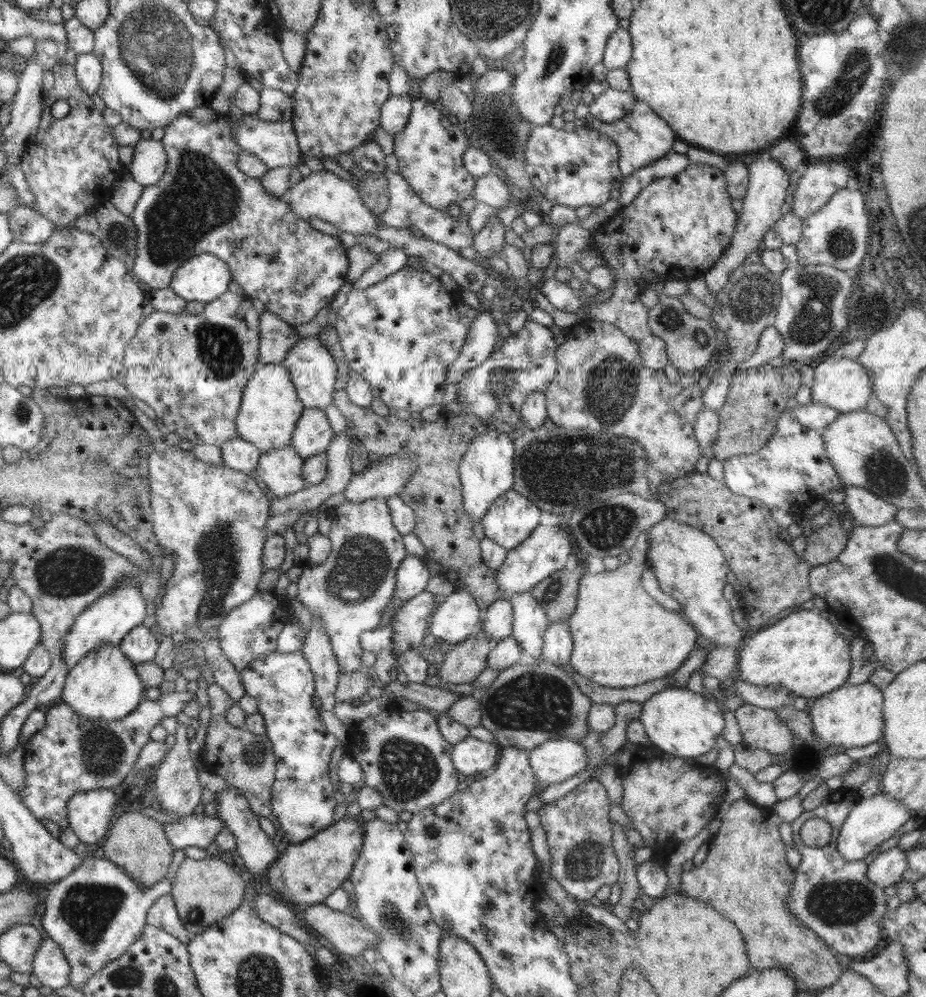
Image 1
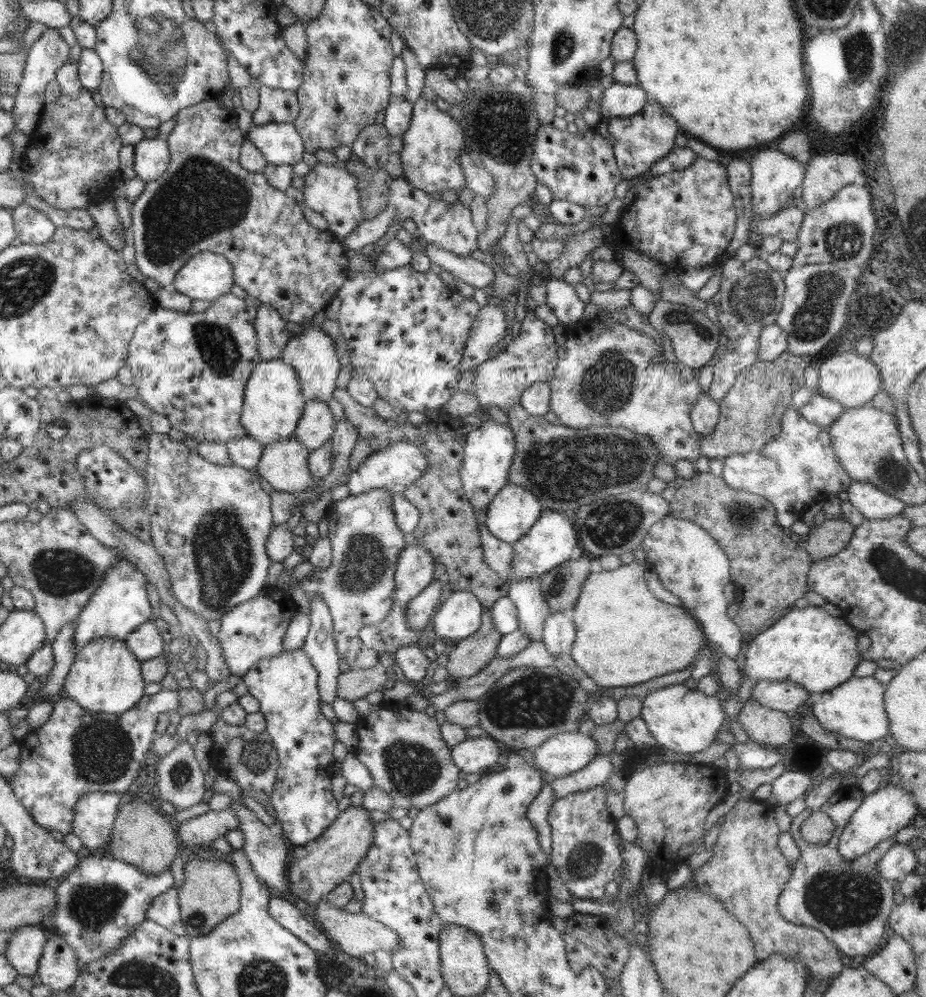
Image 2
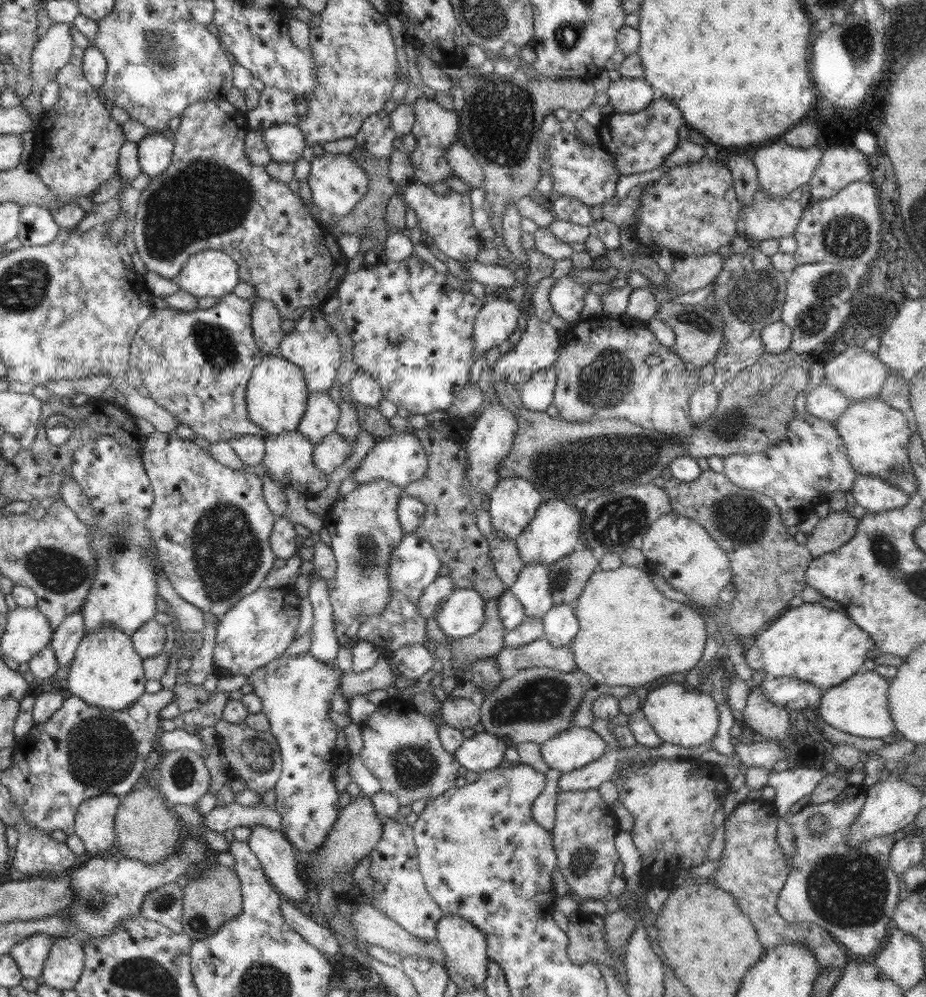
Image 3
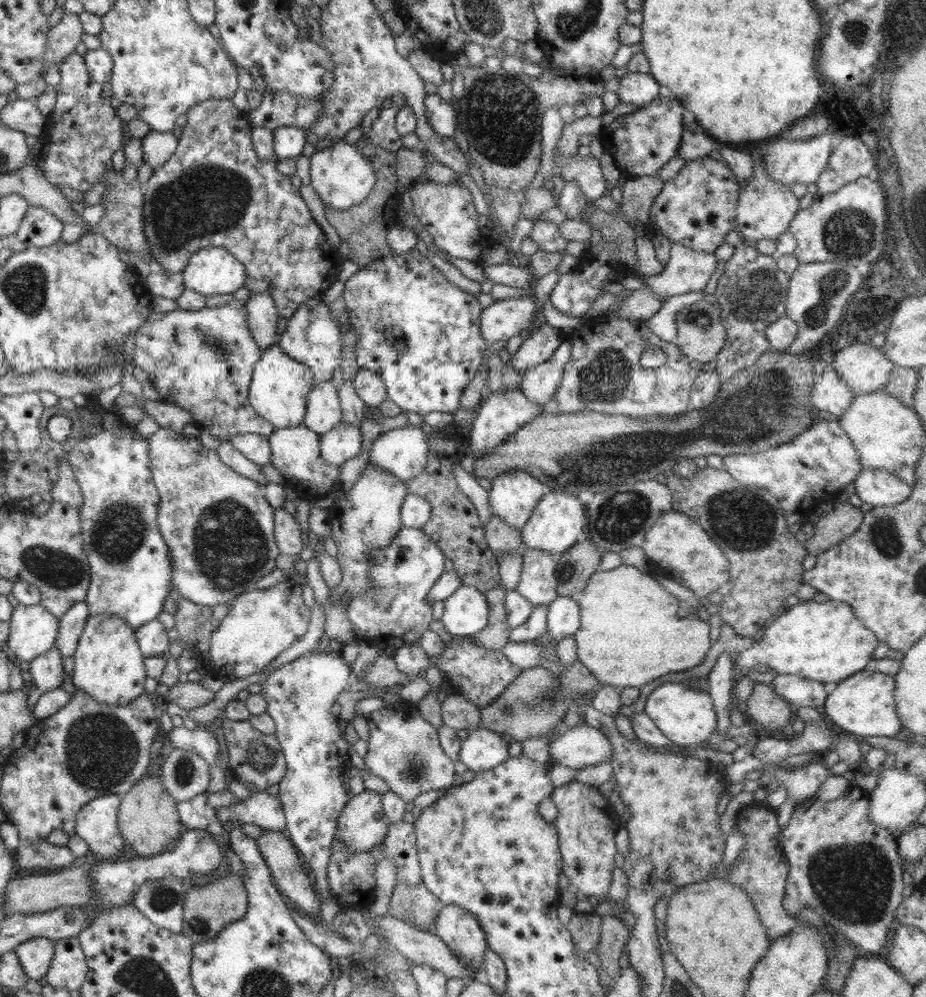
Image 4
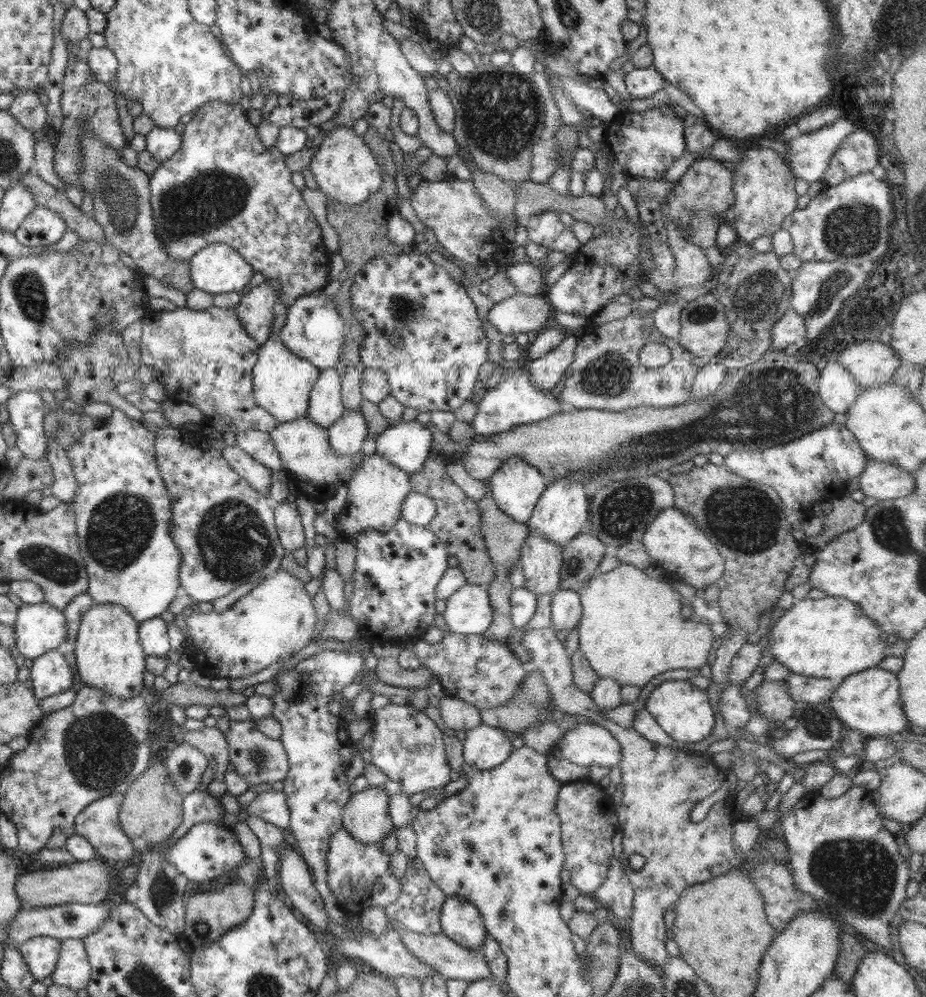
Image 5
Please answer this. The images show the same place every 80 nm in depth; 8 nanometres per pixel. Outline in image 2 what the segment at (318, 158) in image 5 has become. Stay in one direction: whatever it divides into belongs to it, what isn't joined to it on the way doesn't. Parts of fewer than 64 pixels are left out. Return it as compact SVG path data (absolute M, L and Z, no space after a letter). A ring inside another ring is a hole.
M318 161L317 165L310 169L305 176L304 196L305 205L308 208L322 214L328 222L328 231L339 240L348 236L365 219L363 208L360 206L358 185L360 180L351 172L348 172L343 163L338 167L327 166Z

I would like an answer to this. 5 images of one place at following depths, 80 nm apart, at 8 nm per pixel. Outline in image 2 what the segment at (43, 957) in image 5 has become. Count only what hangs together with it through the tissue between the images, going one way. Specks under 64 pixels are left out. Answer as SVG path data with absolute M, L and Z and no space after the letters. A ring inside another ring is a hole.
M25 925L8 940L3 955L17 970L18 975L31 977L37 973L38 963L48 942L46 932L37 926Z

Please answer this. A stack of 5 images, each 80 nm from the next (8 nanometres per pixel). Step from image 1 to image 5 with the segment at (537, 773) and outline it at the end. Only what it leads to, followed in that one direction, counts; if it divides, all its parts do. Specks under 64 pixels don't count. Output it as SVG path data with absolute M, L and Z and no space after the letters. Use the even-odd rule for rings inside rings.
M574 724L561 737L559 750L566 760L580 766L612 768L622 760L619 742L598 724Z

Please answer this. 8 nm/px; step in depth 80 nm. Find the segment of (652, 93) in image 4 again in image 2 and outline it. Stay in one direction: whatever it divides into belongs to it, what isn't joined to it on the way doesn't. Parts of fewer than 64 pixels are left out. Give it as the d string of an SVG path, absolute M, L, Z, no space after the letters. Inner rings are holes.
M614 82L603 90L603 96L599 101L601 104L599 113L602 117L629 117L640 112L650 101L650 96L637 84Z

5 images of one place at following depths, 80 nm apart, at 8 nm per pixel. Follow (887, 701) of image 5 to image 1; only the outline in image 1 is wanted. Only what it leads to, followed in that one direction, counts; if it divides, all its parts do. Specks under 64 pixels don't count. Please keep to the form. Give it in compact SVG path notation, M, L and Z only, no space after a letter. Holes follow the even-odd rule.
M870 681L860 685L850 685L847 682L840 688L817 697L807 708L813 724L813 733L819 740L811 746L822 751L831 746L842 746L845 749L860 748L878 742L884 736L882 707L882 689Z

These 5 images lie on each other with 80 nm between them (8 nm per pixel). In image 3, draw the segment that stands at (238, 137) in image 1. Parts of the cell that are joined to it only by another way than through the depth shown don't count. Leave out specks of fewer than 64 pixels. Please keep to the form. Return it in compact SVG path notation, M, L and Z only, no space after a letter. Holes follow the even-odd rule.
M293 124L267 128L263 130L263 139L274 162L295 163L307 145L302 131Z

